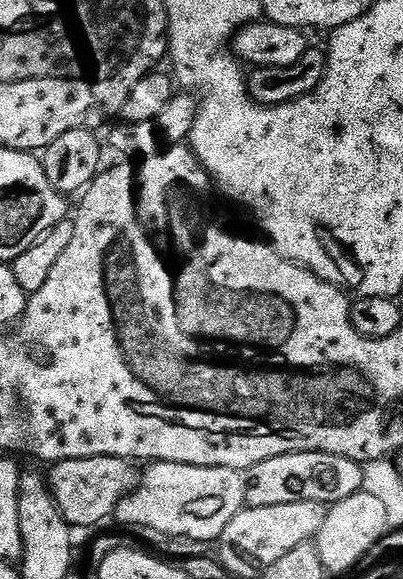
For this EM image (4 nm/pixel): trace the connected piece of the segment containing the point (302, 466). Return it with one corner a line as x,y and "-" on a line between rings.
320,451
269,457
269,461
261,461
245,472
246,506
265,509
265,505
289,505
296,501
317,501
324,505
345,501
345,497
353,497
353,493
364,490
363,471
362,463

